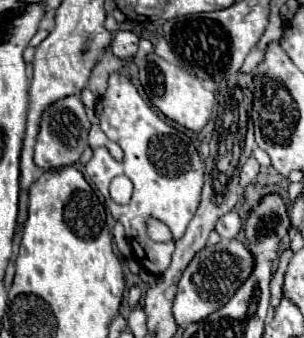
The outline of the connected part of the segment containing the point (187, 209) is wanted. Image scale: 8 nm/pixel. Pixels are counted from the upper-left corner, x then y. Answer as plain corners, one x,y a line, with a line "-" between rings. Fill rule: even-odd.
113,73
109,77
109,87
103,97
97,101
97,115
103,133
119,143
125,151
123,161
115,161
105,147
93,151
93,159
85,165
89,179
97,185
98,191
103,193
107,207
111,209
113,217
119,219
125,227
125,235
131,243
131,249
137,261
155,275
161,275
169,263
175,241
181,239
189,221
193,219
203,187
203,161
193,147
193,143
181,133
177,127
165,123
151,105
143,101
131,79
123,73
-
117,175
127,175
133,181
133,197
129,205
115,205
109,197
109,183
-
159,219
163,221
171,233
173,241
169,243
155,243
147,235
147,221

